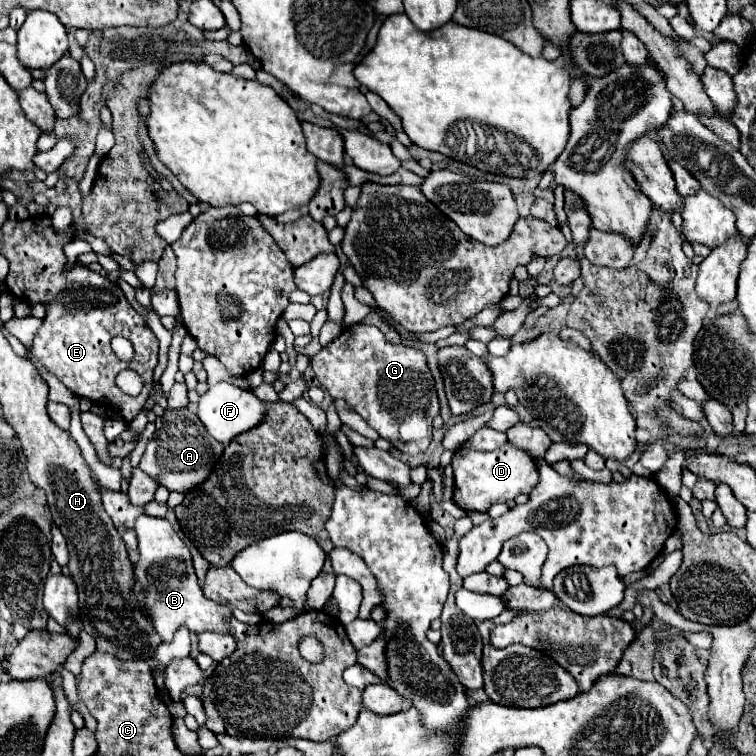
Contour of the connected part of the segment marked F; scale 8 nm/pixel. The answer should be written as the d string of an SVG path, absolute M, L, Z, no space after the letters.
M226 381L212 385L198 401L198 419L204 423L206 431L224 445L232 441L232 437L236 437L238 433L256 427L256 423L260 423L262 417L264 417L264 403L252 391L240 389Z

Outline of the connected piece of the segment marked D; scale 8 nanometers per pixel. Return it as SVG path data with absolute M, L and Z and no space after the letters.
M506 441L494 451L476 451L462 447L452 461L454 469L454 503L464 511L486 513L492 503L506 503L520 493L530 493L538 483L538 465L522 449Z

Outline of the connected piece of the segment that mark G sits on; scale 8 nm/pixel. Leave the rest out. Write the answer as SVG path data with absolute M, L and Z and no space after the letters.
M366 323L346 327L338 339L322 347L312 359L316 379L334 399L344 399L380 437L404 453L424 453L432 439L432 419L438 415L434 379L422 351L394 345L384 333Z

